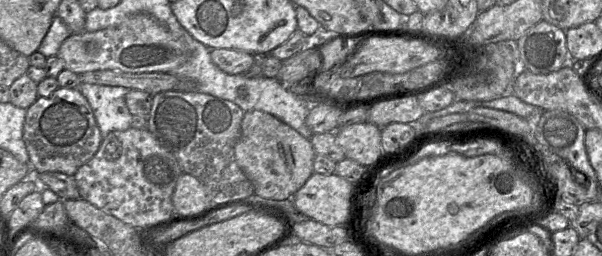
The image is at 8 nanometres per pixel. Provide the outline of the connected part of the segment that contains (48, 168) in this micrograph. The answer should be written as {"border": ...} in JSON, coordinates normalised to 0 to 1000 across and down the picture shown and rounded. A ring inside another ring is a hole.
{"border":[[[96,340],[80,379],[63,375],[45,426],[38,543],[56,672],[123,684],[159,602],[169,527],[151,418],[131,348]]]}

